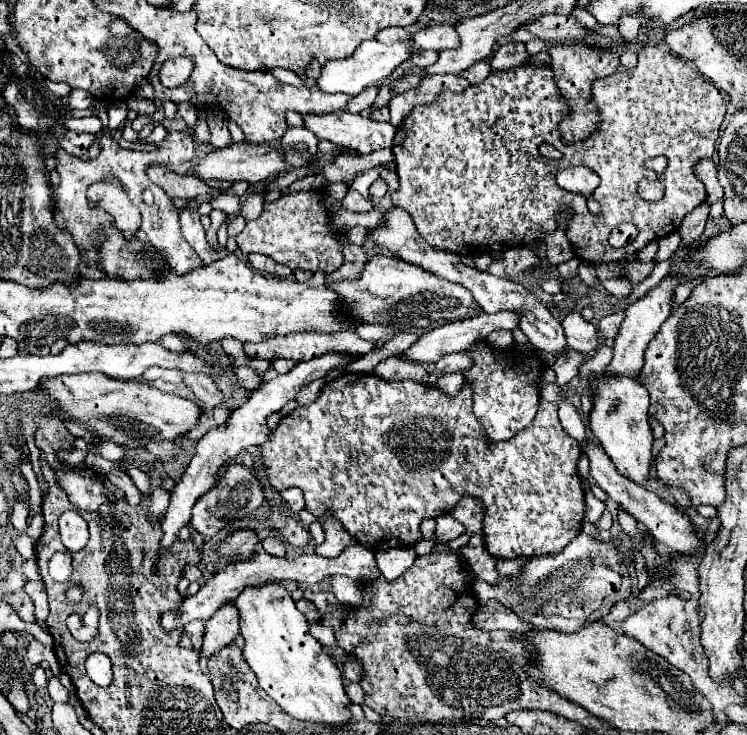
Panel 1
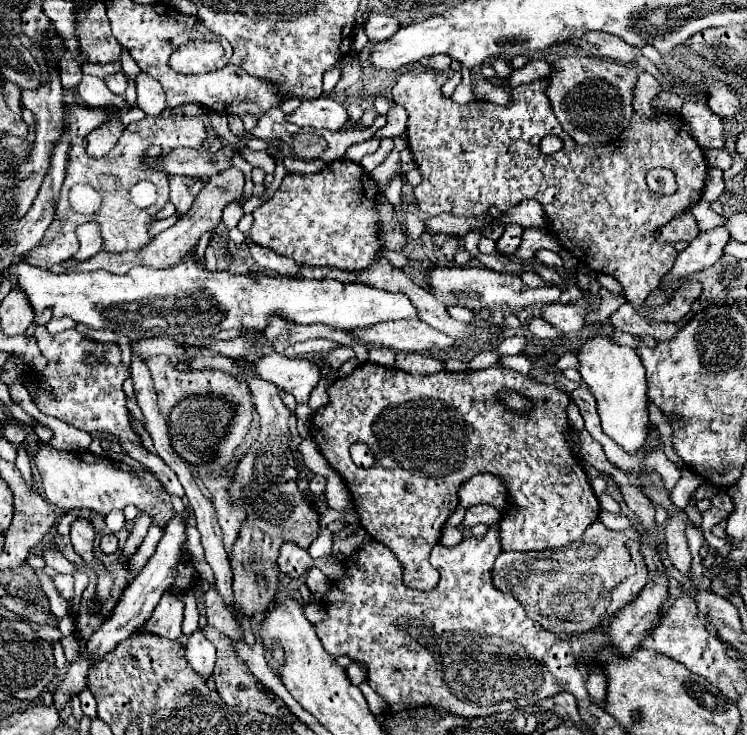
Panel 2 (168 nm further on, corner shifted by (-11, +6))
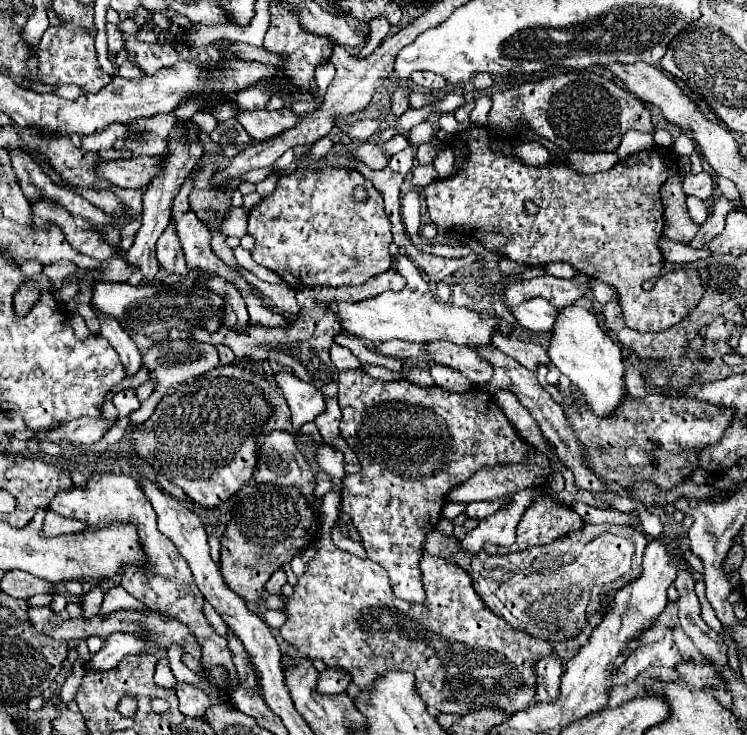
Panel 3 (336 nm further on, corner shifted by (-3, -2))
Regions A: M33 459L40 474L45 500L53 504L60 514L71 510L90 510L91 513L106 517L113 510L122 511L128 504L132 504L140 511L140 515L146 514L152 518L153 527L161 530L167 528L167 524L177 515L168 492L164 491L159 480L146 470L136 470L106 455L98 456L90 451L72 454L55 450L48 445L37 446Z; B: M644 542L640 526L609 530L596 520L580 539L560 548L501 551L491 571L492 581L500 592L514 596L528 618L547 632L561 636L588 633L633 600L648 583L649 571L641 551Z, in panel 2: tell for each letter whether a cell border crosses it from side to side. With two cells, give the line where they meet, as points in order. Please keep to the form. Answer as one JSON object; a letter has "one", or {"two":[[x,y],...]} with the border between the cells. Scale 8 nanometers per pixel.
{"A":"one","B":"one"}

